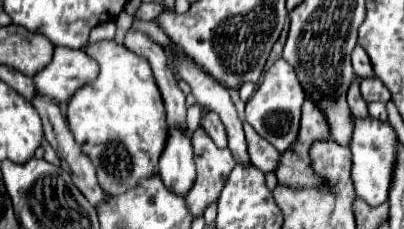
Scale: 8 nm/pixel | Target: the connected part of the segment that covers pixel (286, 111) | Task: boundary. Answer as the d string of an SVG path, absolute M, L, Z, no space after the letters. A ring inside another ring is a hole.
M278 58L266 72L262 82L258 84L252 98L246 102L246 122L264 138L268 140L278 152L286 152L298 138L300 130L300 108L304 102L304 88L298 82L294 68L284 60Z

